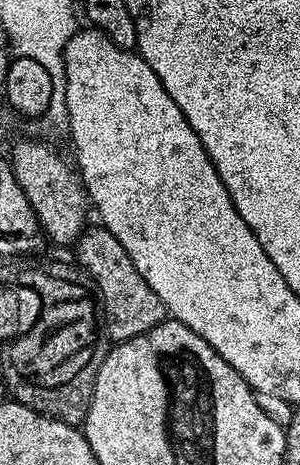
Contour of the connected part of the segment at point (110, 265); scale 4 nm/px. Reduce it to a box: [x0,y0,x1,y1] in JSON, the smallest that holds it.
[73,226,165,341]

